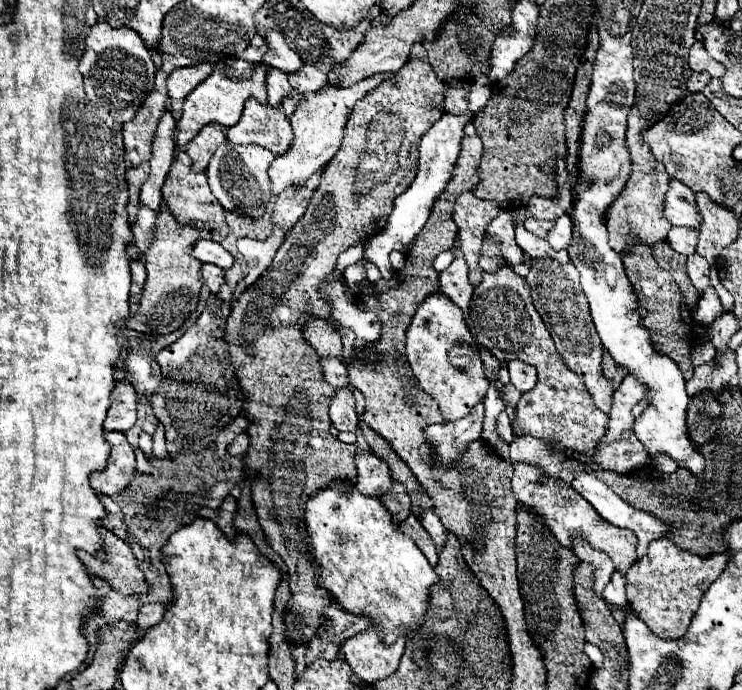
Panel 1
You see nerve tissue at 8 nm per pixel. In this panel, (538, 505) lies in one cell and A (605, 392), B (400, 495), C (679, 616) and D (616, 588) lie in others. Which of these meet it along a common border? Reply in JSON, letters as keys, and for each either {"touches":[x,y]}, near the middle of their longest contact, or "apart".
{"A":"apart","B":"apart","C":{"touches":[631,567]},"D":{"touches":[619,572]}}

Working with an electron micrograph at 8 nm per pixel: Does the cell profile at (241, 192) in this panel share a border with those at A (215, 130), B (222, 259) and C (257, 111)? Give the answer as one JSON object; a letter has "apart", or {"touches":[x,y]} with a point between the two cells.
{"A":{"touches":[213,154]},"B":"apart","C":{"touches":[254,143]}}

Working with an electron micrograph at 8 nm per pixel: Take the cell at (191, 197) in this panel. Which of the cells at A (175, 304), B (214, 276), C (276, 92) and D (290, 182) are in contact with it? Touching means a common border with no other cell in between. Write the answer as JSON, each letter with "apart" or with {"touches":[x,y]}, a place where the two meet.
{"A":{"touches":[177,221]},"B":"apart","C":"apart","D":"apart"}

